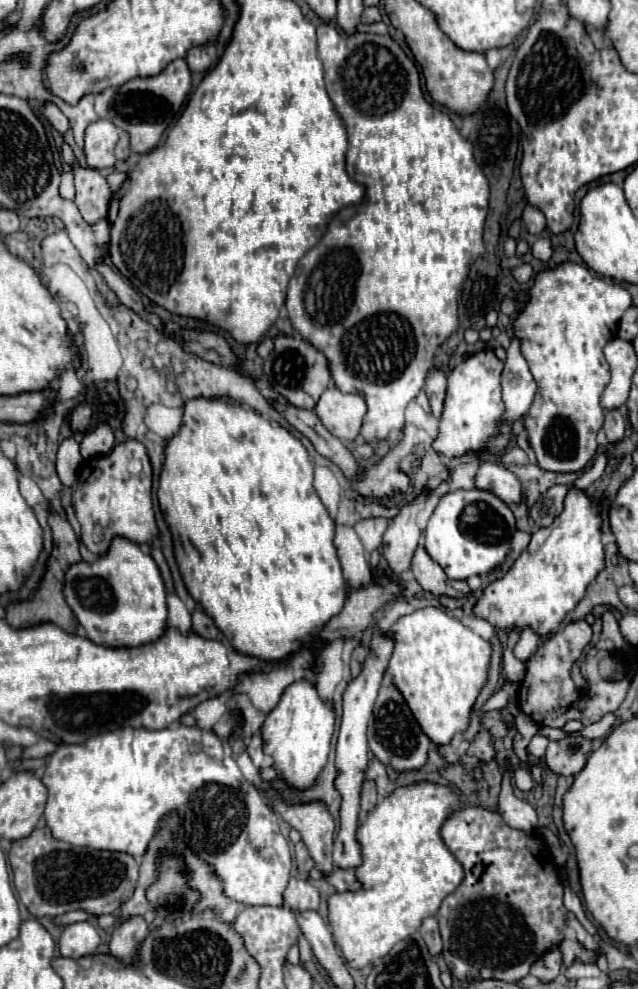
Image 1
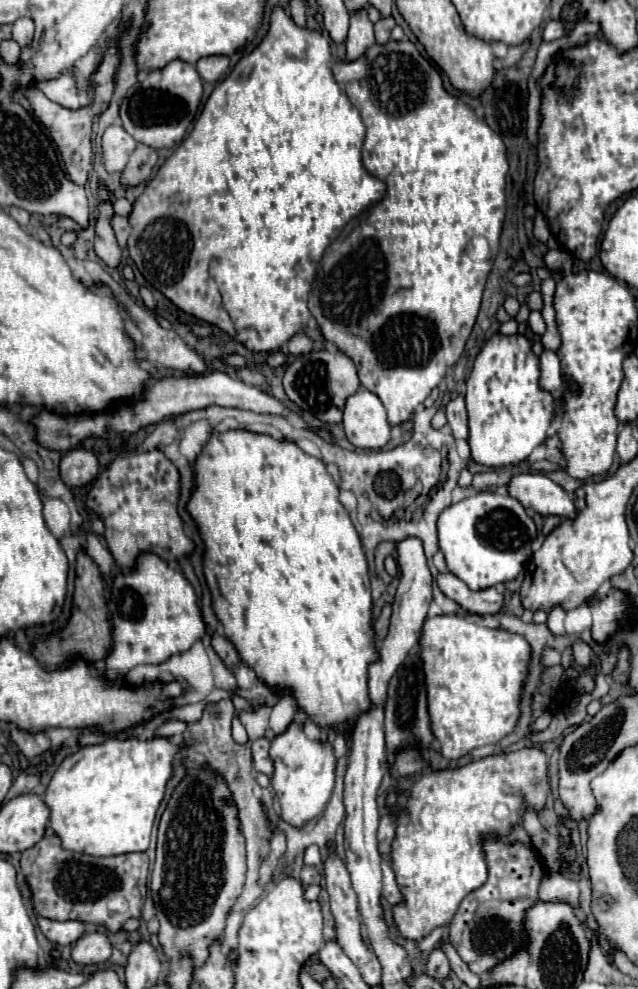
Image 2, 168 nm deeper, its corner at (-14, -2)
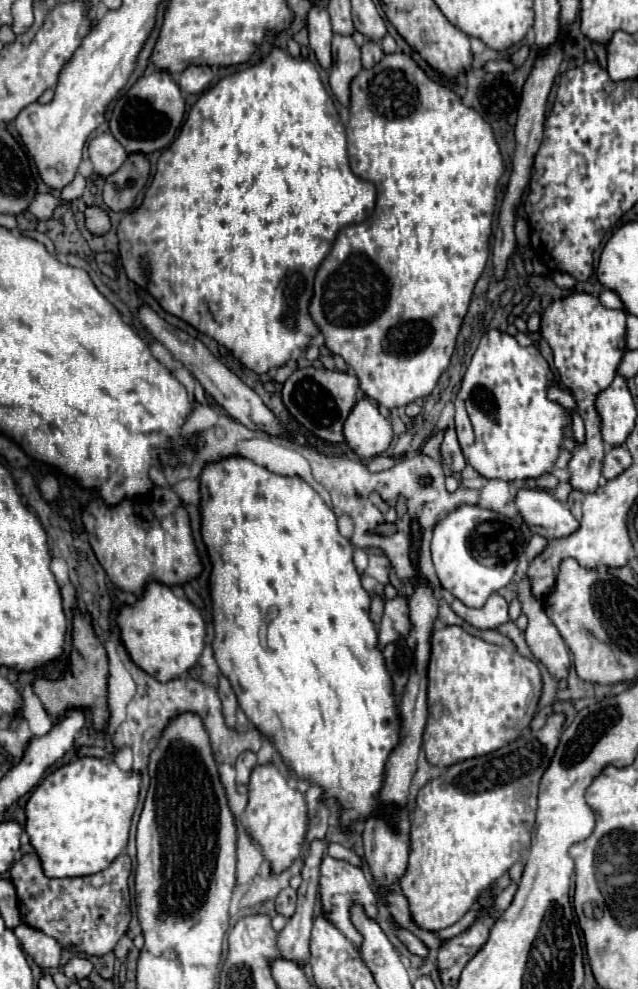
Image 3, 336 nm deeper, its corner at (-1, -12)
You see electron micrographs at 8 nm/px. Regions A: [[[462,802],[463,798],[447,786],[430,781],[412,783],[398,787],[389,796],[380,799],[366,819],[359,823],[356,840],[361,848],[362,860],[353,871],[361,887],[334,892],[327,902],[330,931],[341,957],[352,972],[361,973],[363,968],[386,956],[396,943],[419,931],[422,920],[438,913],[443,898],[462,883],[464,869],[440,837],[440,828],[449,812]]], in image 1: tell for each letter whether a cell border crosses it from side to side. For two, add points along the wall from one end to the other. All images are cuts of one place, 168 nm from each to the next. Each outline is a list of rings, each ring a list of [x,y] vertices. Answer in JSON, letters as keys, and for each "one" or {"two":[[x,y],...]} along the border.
{"A":"one"}

